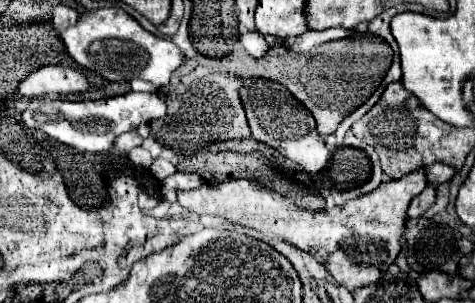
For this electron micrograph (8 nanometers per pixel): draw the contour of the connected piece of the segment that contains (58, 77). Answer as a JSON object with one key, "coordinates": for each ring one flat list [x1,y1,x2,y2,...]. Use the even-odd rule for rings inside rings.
{"coordinates":[[42,66,28,74,18,84,18,94,26,98,46,96,46,94,70,94,88,90,88,82,82,72,70,66]]}

